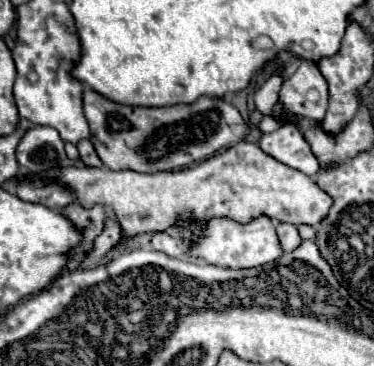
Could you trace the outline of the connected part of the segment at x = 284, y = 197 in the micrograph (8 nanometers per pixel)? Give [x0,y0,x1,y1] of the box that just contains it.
[16,143,332,239]

